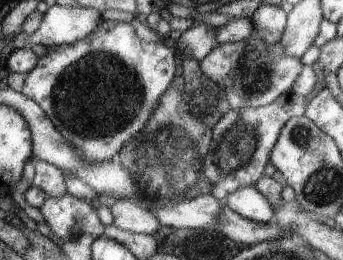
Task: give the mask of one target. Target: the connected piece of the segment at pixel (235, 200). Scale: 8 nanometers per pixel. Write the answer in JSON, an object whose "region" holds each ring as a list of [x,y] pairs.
{"region":[[[254,185],[233,193],[225,204],[236,212],[236,215],[253,222],[269,224],[275,217],[272,204]]]}

